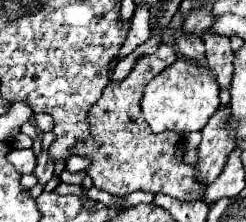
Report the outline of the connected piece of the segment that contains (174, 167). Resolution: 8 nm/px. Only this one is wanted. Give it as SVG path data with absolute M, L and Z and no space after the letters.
M162 44L154 54L144 56L136 62L134 70L120 84L110 82L110 86L102 92L102 98L92 106L90 112L90 140L78 142L72 152L90 158L90 166L86 174L92 178L94 186L106 190L112 196L126 196L136 190L146 190L154 194L168 194L176 200L202 200L206 186L198 180L194 164L184 164L180 156L180 164L176 160L176 148L184 142L182 136L172 131L154 134L148 124L144 124L140 112L140 98L146 84L158 76L164 68L168 68L176 60L176 52L172 46Z

